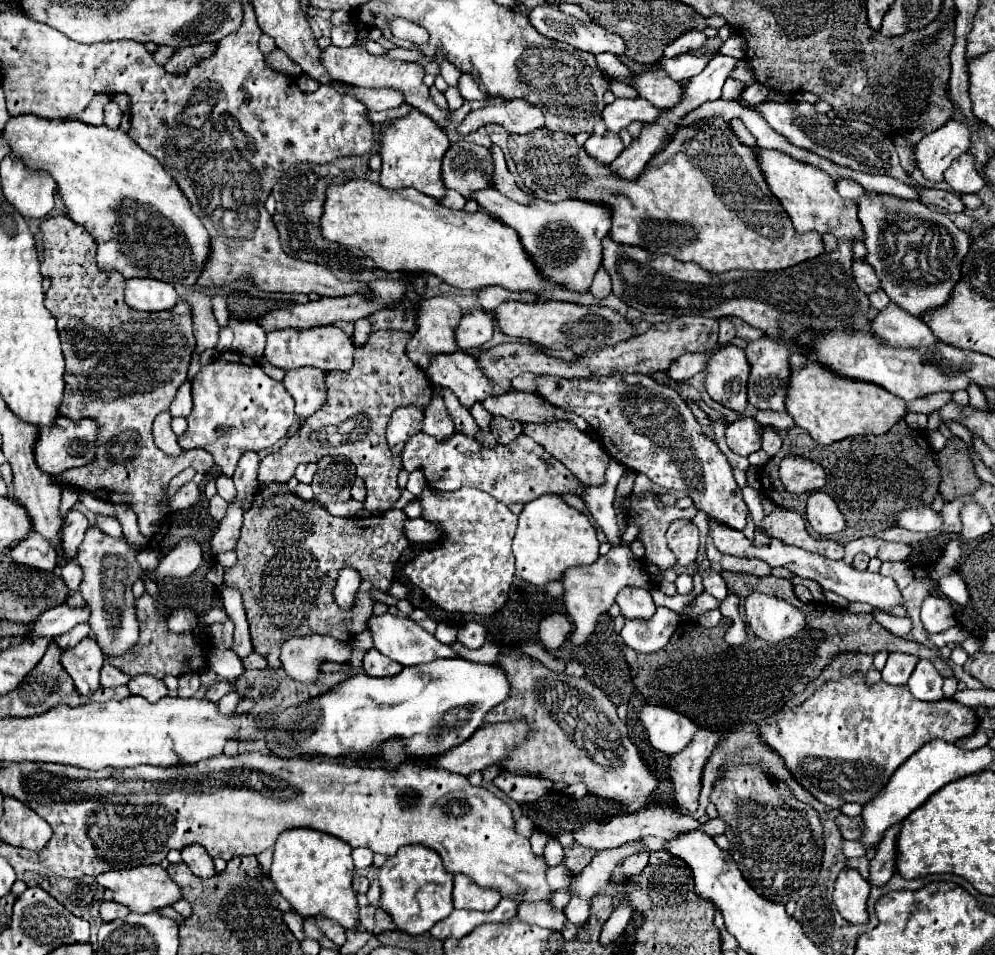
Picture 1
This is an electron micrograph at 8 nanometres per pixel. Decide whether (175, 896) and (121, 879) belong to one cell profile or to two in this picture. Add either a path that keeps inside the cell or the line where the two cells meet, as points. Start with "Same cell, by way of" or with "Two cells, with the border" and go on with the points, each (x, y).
Same cell, by way of (147, 885)

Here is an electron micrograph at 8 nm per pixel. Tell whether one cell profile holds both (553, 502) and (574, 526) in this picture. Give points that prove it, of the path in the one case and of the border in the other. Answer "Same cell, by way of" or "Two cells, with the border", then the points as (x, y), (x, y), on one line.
Same cell, by way of (571, 523)

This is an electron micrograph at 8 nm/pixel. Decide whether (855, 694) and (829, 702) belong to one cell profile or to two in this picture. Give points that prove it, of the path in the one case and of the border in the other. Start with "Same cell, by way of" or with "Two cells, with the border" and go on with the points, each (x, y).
Same cell, by way of (842, 703)

